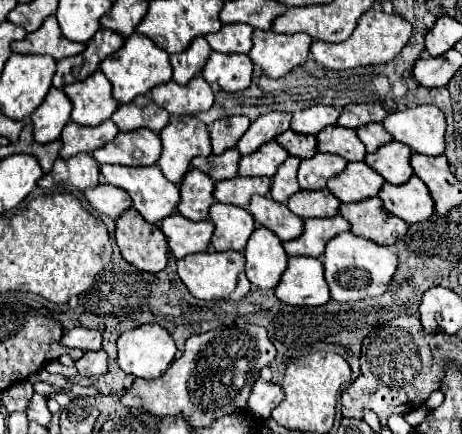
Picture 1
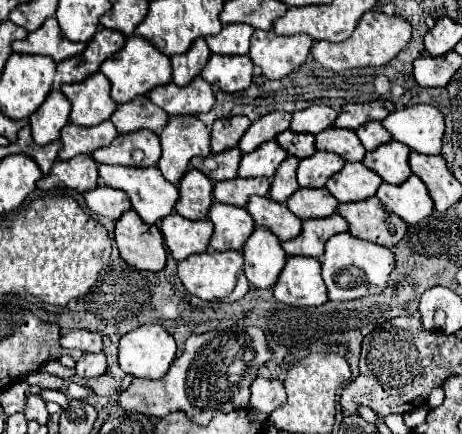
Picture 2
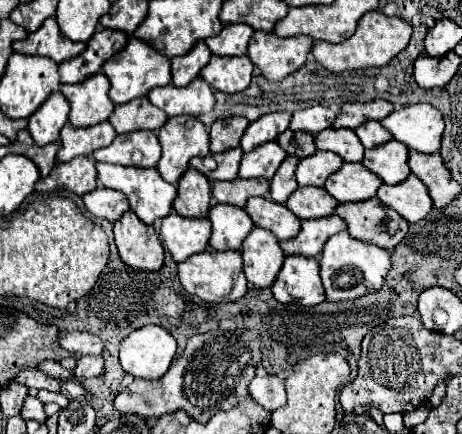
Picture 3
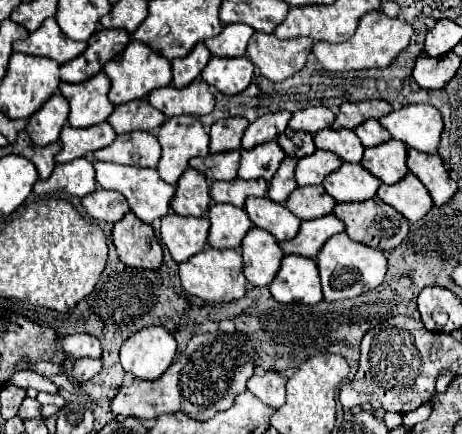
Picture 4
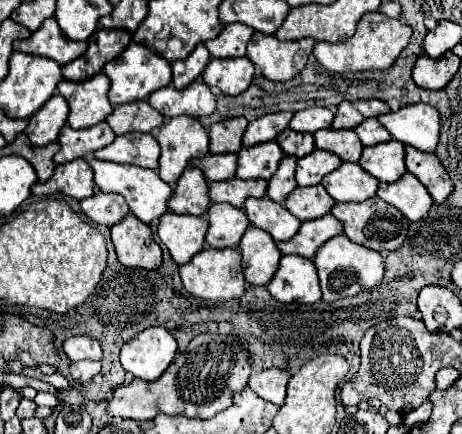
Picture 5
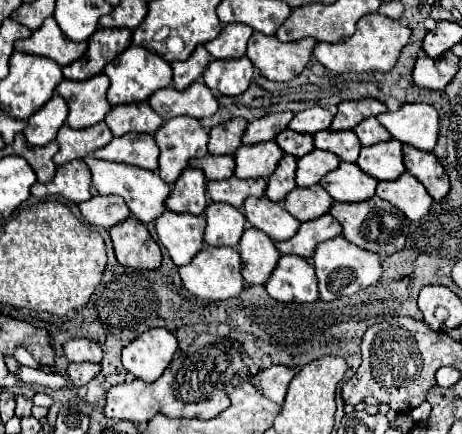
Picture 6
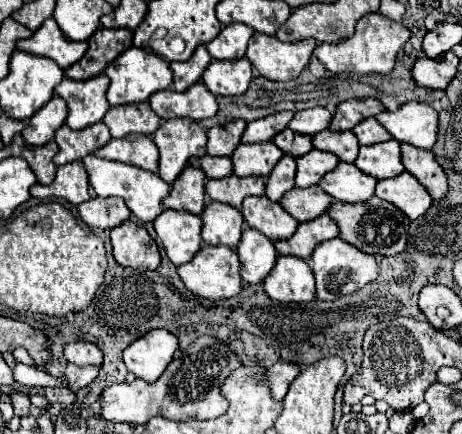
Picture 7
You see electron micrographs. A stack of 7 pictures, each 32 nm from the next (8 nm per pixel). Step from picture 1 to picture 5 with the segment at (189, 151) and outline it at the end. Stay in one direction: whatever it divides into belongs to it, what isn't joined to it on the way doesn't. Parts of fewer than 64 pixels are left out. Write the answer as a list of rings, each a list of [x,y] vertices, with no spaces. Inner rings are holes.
[[[176,116],[166,120],[158,132],[158,144],[162,148],[158,174],[170,186],[176,184],[192,158],[204,158],[208,154],[208,134],[192,116]]]

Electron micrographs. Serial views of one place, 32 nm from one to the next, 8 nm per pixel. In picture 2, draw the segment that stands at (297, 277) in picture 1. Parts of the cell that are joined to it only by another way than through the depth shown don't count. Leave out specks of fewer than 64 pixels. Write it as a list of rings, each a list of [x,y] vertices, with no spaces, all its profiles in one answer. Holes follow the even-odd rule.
[[[288,258],[272,290],[280,302],[292,306],[320,306],[328,302],[328,290],[322,280],[320,262],[316,258]]]

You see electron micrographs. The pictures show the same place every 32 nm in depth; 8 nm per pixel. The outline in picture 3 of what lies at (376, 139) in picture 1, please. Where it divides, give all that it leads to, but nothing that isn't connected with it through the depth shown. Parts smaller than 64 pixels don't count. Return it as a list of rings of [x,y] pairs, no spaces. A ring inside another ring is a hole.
[[[368,122],[368,124],[362,124],[362,126],[356,128],[354,132],[356,132],[356,136],[360,138],[360,142],[364,144],[366,150],[376,148],[376,146],[386,144],[388,140],[392,140],[392,134],[386,132],[386,128],[384,128],[380,122]]]

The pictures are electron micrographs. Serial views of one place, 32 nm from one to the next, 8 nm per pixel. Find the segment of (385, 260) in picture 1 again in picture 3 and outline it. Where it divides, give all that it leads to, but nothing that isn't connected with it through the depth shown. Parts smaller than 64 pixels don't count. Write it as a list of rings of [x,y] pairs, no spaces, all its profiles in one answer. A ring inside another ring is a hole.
[[[340,232],[326,242],[318,262],[320,262],[320,276],[326,290],[326,300],[352,300],[368,292],[380,290],[386,284],[386,276],[392,268],[392,254],[390,250],[384,250],[380,246],[372,246],[368,242],[356,240],[348,236],[348,232]]]

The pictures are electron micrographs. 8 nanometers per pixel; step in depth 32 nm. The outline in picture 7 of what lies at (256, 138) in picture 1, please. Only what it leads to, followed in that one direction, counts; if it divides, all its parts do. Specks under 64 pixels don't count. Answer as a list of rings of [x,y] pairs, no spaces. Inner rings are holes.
[[[278,112],[278,114],[250,122],[246,126],[246,132],[242,134],[242,142],[244,144],[256,144],[256,142],[272,140],[278,132],[282,132],[288,126],[292,116],[294,116],[294,112]]]

